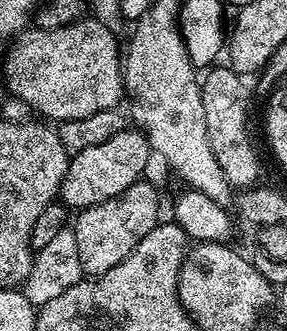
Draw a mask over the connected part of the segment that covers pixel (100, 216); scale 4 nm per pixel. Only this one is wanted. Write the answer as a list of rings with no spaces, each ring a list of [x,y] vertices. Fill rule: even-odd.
[[[139,179],[130,187],[99,205],[88,206],[73,218],[72,228],[76,235],[76,251],[80,255],[82,272],[97,275],[110,271],[116,263],[124,260],[134,250],[136,243],[160,224],[158,217],[158,193],[146,182]]]

